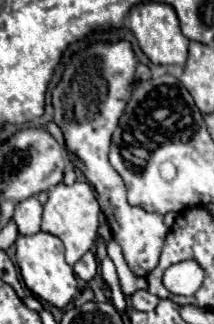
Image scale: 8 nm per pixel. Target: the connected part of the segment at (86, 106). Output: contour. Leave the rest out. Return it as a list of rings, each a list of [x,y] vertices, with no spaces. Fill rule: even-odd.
[[[126,41],[92,43],[86,49],[72,55],[72,61],[66,65],[62,81],[52,91],[52,105],[54,123],[64,133],[66,149],[84,163],[82,173],[98,193],[98,203],[100,209],[106,213],[112,239],[122,247],[130,271],[134,275],[144,277],[158,263],[168,227],[164,227],[162,215],[144,211],[142,207],[128,203],[126,185],[108,161],[112,133],[126,107],[128,95],[132,93],[136,63],[138,61],[134,57],[134,51]]]

